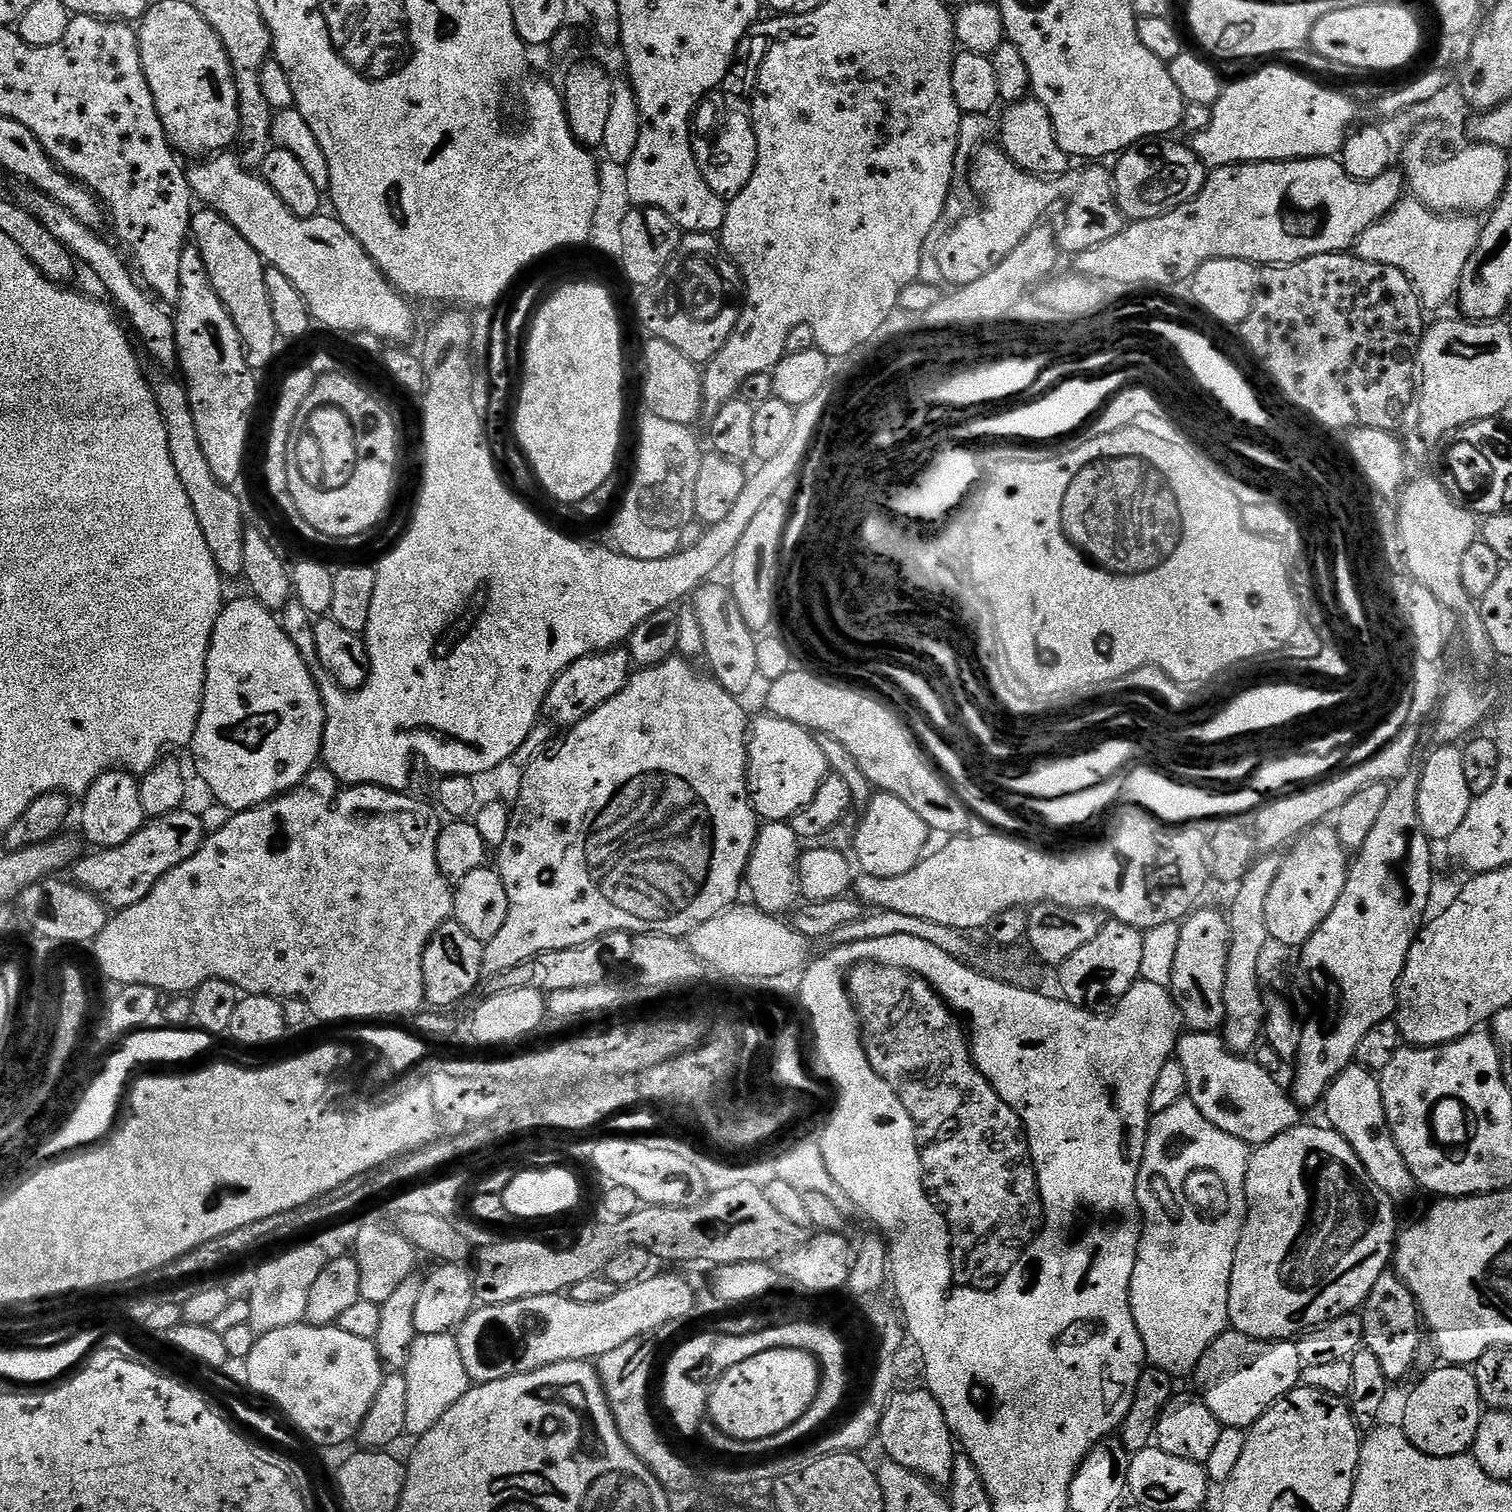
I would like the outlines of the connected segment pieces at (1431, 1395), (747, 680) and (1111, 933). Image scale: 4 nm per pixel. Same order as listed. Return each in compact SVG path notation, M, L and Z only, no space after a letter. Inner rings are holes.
M1439 1366L1416 1384L1404 1404L1402 1430L1422 1454L1450 1458L1463 1456L1476 1441L1482 1415L1482 1401L1475 1371L1468 1366Z
M708 582L696 589L694 599L690 607L698 618L698 626L702 628L702 638L704 639L703 655L708 656L708 664L711 675L721 684L732 696L743 697L743 692L748 692L752 688L752 683L758 680L758 654L756 653L757 637L752 630L744 624L742 612L738 608L738 602L732 596L732 589L728 586Z
M1115 922L1105 923L1091 942L1086 942L1082 950L1070 954L1070 958L1066 958L1066 962L1055 969L1060 979L1060 988L1065 992L1063 995L1076 1002L1080 1002L1084 992L1097 992L1100 996L1113 998L1126 995L1130 986L1134 986L1140 979L1143 941L1141 929L1126 928Z

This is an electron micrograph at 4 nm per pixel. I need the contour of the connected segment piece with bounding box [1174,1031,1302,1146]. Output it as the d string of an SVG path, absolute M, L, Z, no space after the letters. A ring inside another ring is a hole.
M1189 1031L1181 1035L1176 1042L1174 1059L1186 1076L1186 1096L1198 1114L1244 1144L1265 1144L1301 1123L1301 1109L1285 1089L1284 1092L1280 1089L1277 1077L1257 1064L1255 1059L1229 1051L1215 1031Z

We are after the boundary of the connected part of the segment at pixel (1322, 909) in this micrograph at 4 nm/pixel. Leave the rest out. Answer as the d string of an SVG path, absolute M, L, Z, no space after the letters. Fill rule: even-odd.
M1317 826L1309 828L1303 833L1304 837L1297 839L1291 845L1288 857L1284 856L1280 861L1280 869L1274 878L1274 884L1266 897L1265 904L1265 928L1273 941L1282 943L1288 950L1299 950L1304 943L1313 936L1326 922L1330 910L1334 910L1338 898L1342 898L1342 890L1348 881L1349 861L1344 861L1346 850L1341 847L1340 839L1336 834L1335 827Z

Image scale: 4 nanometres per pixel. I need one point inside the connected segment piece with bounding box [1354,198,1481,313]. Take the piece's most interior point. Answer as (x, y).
(1431, 248)

